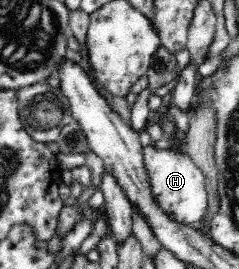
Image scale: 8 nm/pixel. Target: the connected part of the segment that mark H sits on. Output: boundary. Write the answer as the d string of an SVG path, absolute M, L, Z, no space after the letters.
M154 145L143 147L144 165L148 169L148 177L152 183L152 193L176 222L184 225L201 222L208 213L208 191L204 173L181 149L158 149Z

